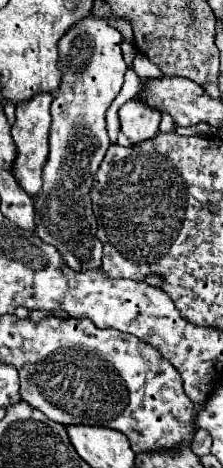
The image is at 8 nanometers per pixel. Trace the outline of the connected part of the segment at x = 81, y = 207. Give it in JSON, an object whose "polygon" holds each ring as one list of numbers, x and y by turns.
{"polygon":[[88,16,64,34,58,42,58,70,62,72,50,114,50,152,44,164,44,184,34,200,36,234,60,250,72,270,100,266,102,246,96,236,90,188,94,174,110,146,106,134,106,110,118,96,126,62,122,58,122,36,102,18]]}

